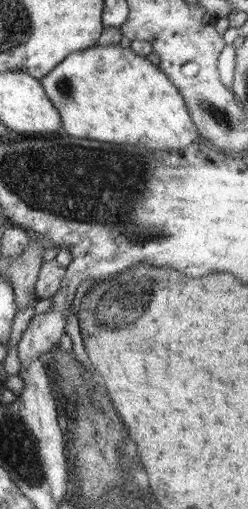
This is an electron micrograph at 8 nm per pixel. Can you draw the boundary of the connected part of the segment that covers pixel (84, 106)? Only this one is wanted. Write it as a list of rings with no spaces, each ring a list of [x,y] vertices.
[[[120,45],[89,48],[85,52],[71,54],[61,62],[47,77],[40,79],[44,89],[61,114],[65,114],[65,130],[77,138],[93,138],[99,142],[115,144],[143,144],[149,150],[171,150],[187,148],[197,136],[197,128],[191,122],[191,113],[185,106],[183,96],[167,75],[154,66],[144,56],[137,54],[130,47]]]

